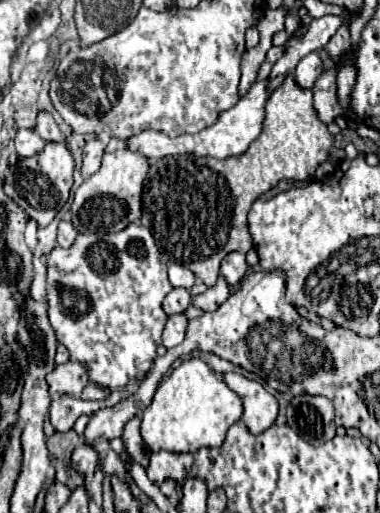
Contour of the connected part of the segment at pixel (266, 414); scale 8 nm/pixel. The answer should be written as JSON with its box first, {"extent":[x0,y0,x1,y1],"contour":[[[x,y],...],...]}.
{"extent":[223,371,279,435],"contour":[[[235,371],[223,373],[223,381],[231,391],[235,391],[241,397],[245,409],[241,421],[253,435],[259,435],[275,423],[279,403],[261,383],[247,379]]]}

